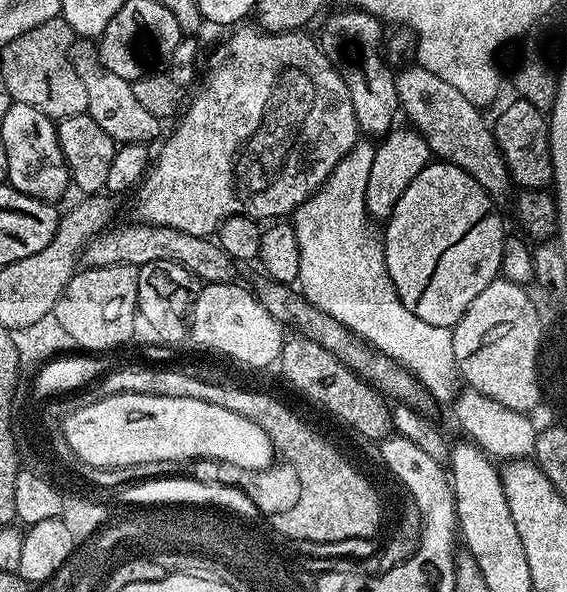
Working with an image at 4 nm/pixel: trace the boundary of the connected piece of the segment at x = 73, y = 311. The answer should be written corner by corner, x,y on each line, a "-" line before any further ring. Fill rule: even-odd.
135,264
85,268
85,272
77,271
66,285
57,300
54,313
58,325
70,334
77,349
88,354
108,354
112,352
111,348
126,343
136,332
136,279
140,270

